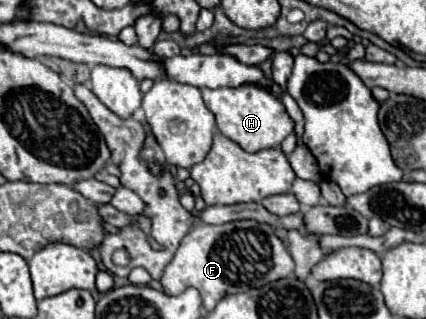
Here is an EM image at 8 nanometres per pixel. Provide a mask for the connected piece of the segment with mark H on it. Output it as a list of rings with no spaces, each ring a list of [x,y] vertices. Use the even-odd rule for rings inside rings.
[[[245,83],[239,87],[219,87],[219,89],[201,89],[203,101],[207,109],[217,119],[217,129],[227,135],[229,139],[235,139],[245,151],[261,151],[267,147],[279,147],[281,141],[293,131],[293,121],[285,111],[285,105],[281,99],[267,87]]]

